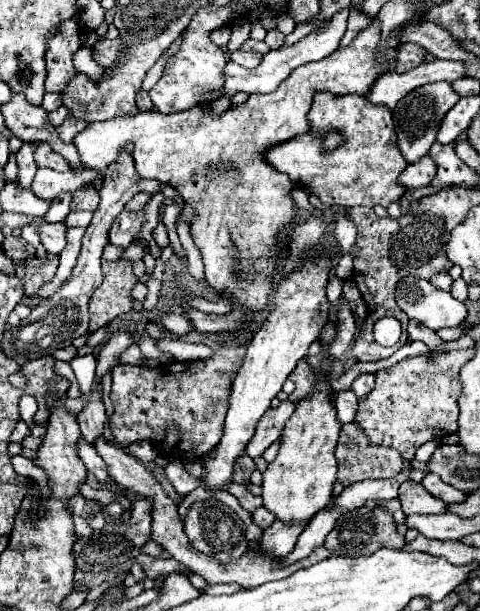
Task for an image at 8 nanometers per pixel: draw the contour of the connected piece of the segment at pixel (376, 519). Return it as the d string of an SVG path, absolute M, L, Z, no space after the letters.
M375 505L373 509L361 507L361 509L357 509L357 513L341 515L337 519L337 525L333 527L333 531L325 537L325 547L327 549L337 551L339 555L349 555L349 557L371 555L381 547L403 549L403 545L405 545L405 537L397 531L393 515L387 509L383 509L381 505Z

